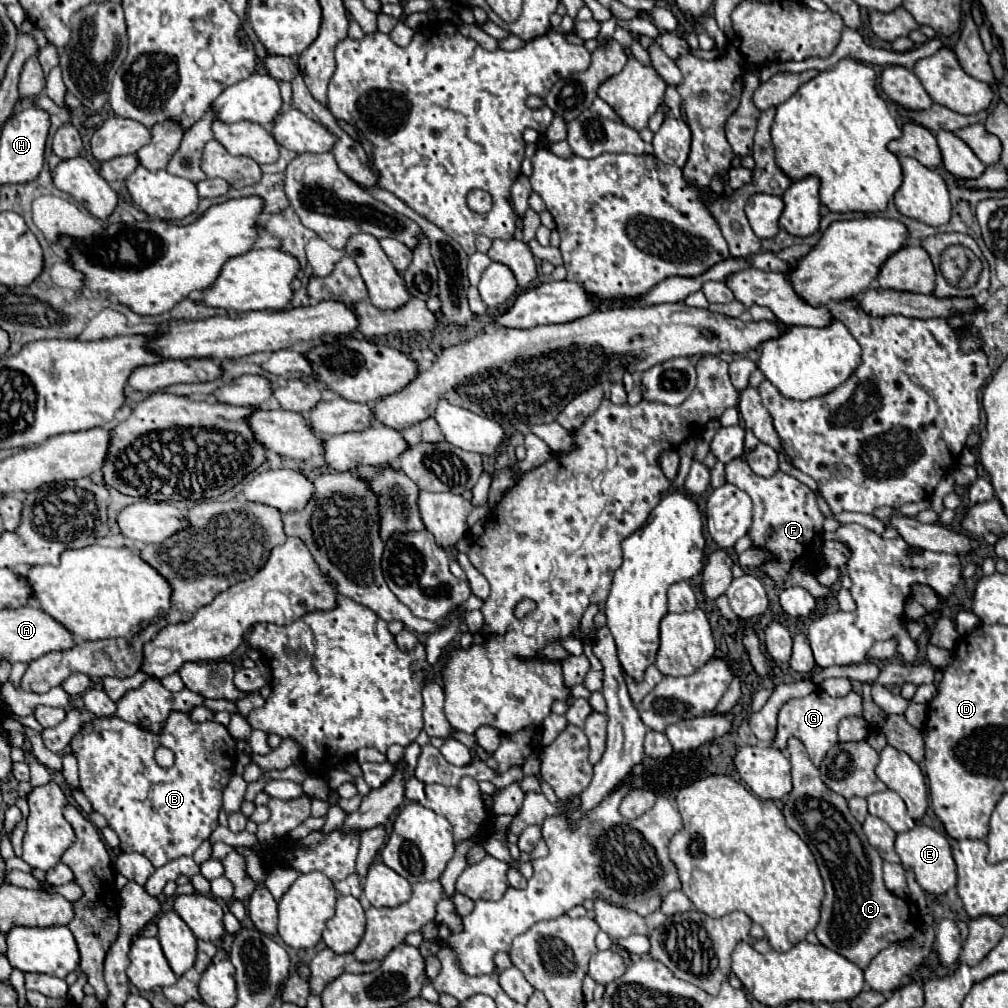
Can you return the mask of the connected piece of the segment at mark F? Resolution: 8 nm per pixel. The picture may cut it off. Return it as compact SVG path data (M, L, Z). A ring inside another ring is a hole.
M734 459L726 463L726 481L746 491L754 503L754 519L748 535L752 537L754 545L766 547L774 553L774 559L764 563L762 571L766 571L774 579L776 587L786 589L792 585L800 585L808 589L814 597L828 597L830 589L822 587L816 581L816 571L824 567L820 557L824 515L818 509L816 495L812 493L812 489L782 471L776 471L768 479L758 477L756 473L752 473L744 459ZM808 567L812 569L812 573L806 573Z

